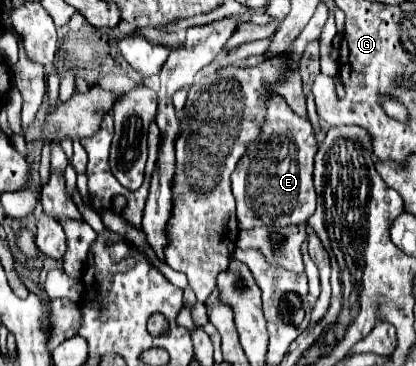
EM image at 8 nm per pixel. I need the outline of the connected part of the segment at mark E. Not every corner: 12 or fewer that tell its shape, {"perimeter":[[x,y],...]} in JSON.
{"perimeter":[[272,95],[232,172],[240,228],[314,214],[316,138]]}

